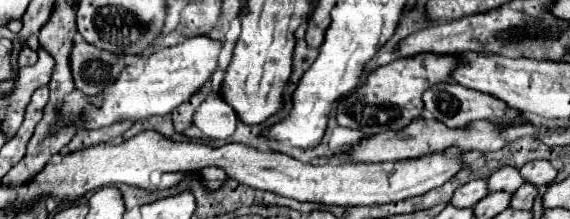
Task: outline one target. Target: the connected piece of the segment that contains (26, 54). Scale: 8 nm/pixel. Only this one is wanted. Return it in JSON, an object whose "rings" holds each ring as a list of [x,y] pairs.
{"rings":[[[23,45],[21,51],[19,51],[17,65],[19,65],[19,67],[27,67],[27,65],[33,65],[35,61],[37,61],[37,53],[35,53],[29,45]]]}

